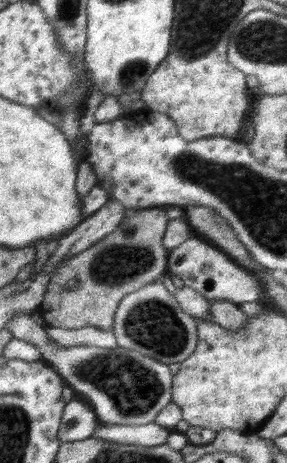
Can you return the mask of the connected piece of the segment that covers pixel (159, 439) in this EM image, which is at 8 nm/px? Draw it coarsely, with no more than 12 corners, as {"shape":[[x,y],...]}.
{"shape":[[154,421],[136,426],[100,424],[90,437],[153,447],[171,431]]}

